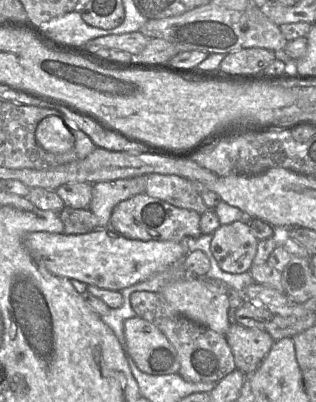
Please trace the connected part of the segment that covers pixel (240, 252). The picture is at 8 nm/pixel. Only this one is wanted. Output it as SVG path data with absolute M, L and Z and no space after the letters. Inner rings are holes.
M238 220L213 232L210 249L223 271L238 274L250 270L258 242L247 220Z

